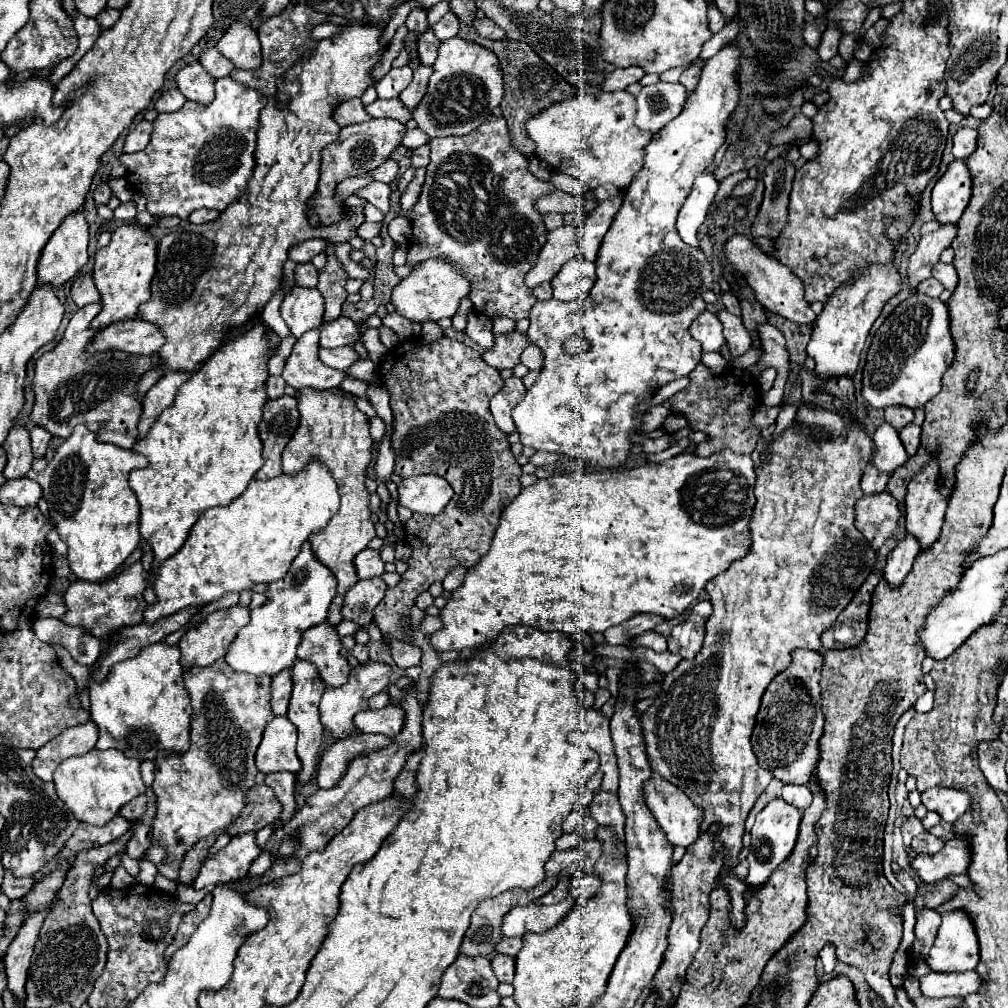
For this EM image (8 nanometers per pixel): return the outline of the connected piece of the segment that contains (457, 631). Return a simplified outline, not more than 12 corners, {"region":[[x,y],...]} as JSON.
{"region":[[721,451],[523,487],[439,609],[507,625],[679,617],[749,551]]}

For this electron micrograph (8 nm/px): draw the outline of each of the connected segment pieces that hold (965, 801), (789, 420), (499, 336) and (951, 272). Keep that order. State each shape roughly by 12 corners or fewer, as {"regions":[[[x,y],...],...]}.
{"regions":[[[927,789],[921,801],[955,823],[973,805],[967,791]],[[783,405],[773,439],[785,433],[795,419],[797,405]],[[521,331],[495,333],[483,361],[513,369],[529,339]],[[937,263],[933,277],[949,291],[959,285],[959,275],[951,263]]]}

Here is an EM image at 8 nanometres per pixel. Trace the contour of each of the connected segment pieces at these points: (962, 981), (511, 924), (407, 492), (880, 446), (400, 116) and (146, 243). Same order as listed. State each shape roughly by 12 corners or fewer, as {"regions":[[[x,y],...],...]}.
{"regions":[[[977,971],[927,973],[925,997],[971,995],[981,989]],[[577,901],[515,907],[503,919],[503,935],[553,929]],[[417,475],[399,485],[399,505],[439,515],[451,485],[439,475]],[[883,423],[875,435],[873,465],[895,473],[909,461],[899,431]],[[377,99],[365,111],[371,117],[391,117],[401,123],[411,111],[399,99]],[[137,225],[95,255],[93,329],[149,301],[157,241]]]}

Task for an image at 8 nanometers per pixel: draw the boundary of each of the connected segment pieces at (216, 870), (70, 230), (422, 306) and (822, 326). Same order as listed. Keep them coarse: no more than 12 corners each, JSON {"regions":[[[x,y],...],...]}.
{"regions":[[[255,833],[235,835],[201,865],[195,889],[237,881],[261,855]],[[69,213],[45,245],[39,283],[65,285],[87,263],[89,223]],[[445,259],[423,261],[391,295],[425,323],[453,317],[469,281]],[[855,273],[813,323],[821,381],[853,375],[899,273]]]}

